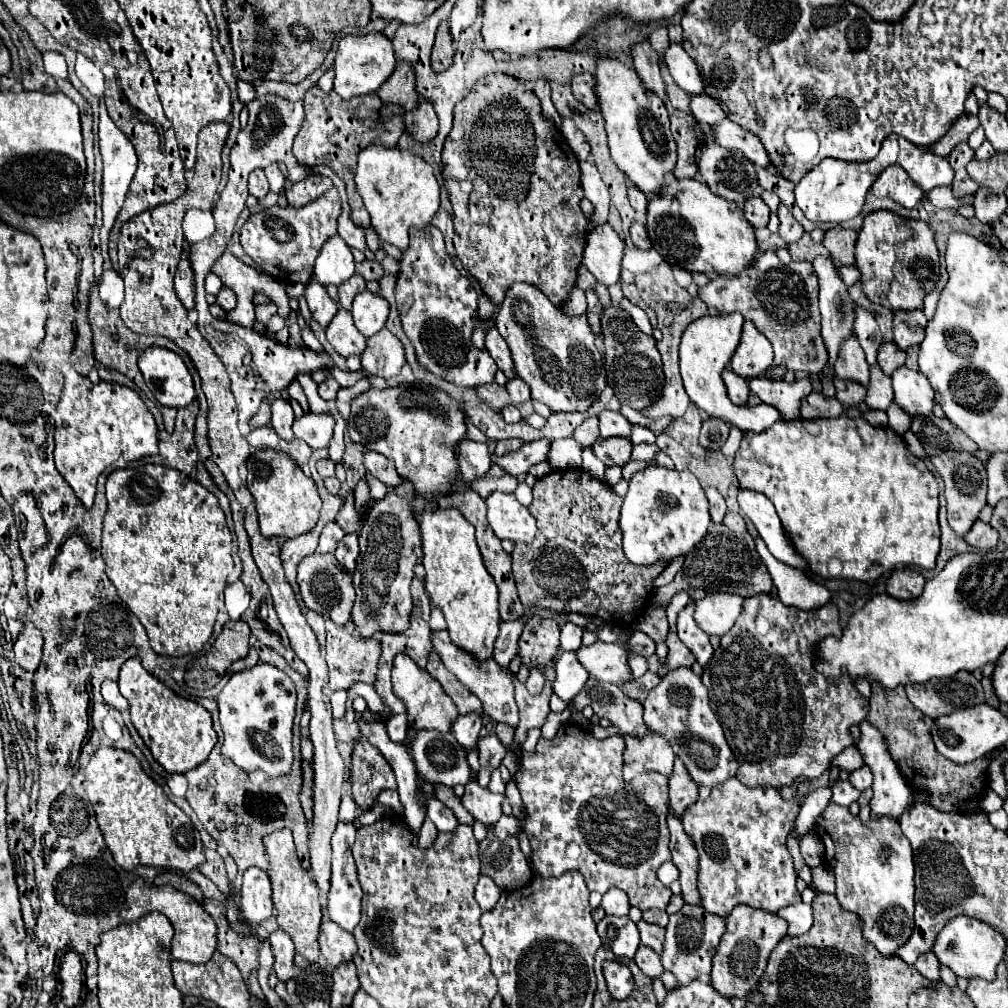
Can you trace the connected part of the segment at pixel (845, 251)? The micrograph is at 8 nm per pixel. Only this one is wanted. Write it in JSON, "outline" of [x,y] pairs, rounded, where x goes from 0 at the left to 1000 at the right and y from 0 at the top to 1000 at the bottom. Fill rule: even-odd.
{"outline":[[[825,225],[817,229],[815,243],[821,247],[823,255],[835,263],[847,263],[847,241],[851,231],[847,227]]]}

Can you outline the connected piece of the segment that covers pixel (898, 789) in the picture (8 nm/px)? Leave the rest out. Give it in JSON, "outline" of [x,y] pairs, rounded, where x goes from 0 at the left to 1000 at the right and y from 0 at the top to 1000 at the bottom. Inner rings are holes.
{"outline":[[[855,715],[853,717],[853,731],[849,735],[849,743],[853,745],[857,757],[863,761],[863,765],[867,769],[867,779],[865,779],[867,791],[863,795],[867,813],[873,811],[873,809],[895,809],[897,803],[905,799],[905,783],[901,781],[901,777],[895,771],[891,759],[887,757],[887,753],[885,753],[885,749],[881,745],[881,737],[879,737],[877,729],[867,719],[863,719],[861,715]]]}

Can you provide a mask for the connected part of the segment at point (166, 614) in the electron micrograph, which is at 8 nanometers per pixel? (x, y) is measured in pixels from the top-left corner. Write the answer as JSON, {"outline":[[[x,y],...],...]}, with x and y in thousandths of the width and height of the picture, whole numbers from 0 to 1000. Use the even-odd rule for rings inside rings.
{"outline":[[[161,461],[111,467],[105,477],[105,495],[107,507],[103,511],[101,551],[105,557],[105,570],[115,582],[117,592],[139,614],[155,648],[181,652],[200,646],[210,630],[226,564],[230,561],[230,531],[216,495],[196,477]]]}

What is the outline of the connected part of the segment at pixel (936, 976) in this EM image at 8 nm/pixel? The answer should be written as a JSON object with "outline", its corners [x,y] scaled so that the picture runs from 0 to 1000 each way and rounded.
{"outline":[[[925,943],[913,947],[907,957],[909,957],[909,961],[911,961],[919,971],[923,971],[925,975],[927,975],[927,973],[933,973],[933,965],[931,965],[931,963],[933,963],[933,955],[929,953],[929,947],[927,947]]]}

